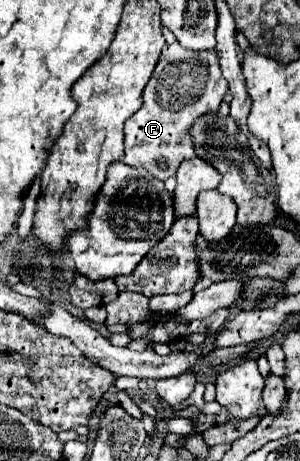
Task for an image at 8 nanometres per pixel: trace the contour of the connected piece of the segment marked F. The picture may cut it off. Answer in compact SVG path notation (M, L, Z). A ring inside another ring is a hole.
M179 42L165 46L155 72L143 90L143 108L125 122L123 162L133 168L145 168L159 180L173 176L183 160L195 156L189 136L191 124L207 112L217 112L225 92L227 82L221 76L215 50L191 52L183 50ZM157 158L167 160L167 170L159 170L155 166Z

